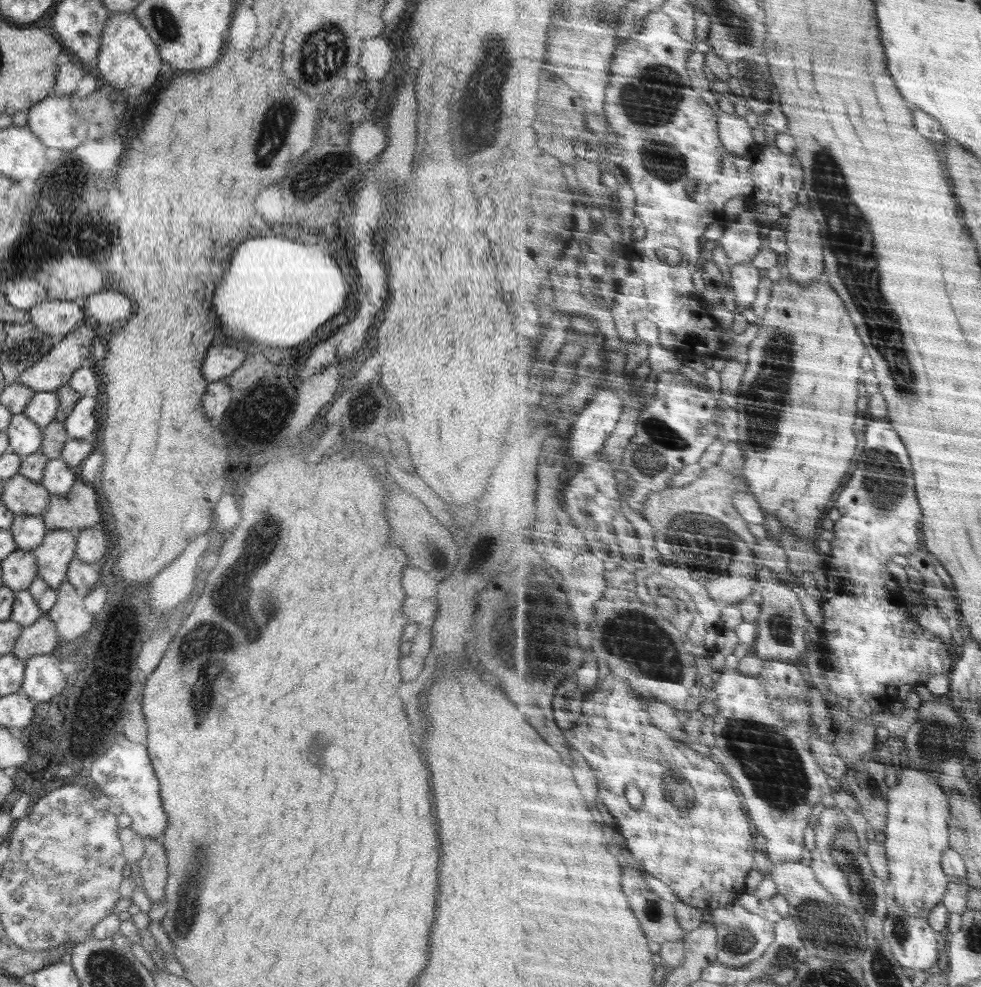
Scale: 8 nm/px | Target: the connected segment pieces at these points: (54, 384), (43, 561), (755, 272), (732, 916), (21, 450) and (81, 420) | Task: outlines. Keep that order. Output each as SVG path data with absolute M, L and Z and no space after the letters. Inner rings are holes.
M82 322L80 325L80 330L56 339L46 356L20 373L19 382L35 392L52 392L68 384L72 373L88 358L94 340L94 332Z
M66 530L46 532L42 544L32 553L37 564L37 576L52 589L66 581L69 562L75 556L76 535Z
M752 263L732 264L732 286L740 309L750 308L758 298L758 286L762 280L760 269Z
M738 902L715 912L714 920L719 932L719 960L732 968L742 968L762 958L776 940L774 925L764 914L756 914Z
M23 412L13 415L5 431L9 438L10 452L23 457L39 450L43 439L43 429Z
M86 396L77 400L70 414L63 421L70 438L81 441L92 440L92 434L98 426L94 408L96 408L96 397Z

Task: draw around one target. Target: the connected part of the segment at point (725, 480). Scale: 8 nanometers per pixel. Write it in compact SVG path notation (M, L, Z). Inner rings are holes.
M718 464L704 471L692 484L682 487L668 487L667 489L654 492L650 500L645 504L644 515L649 523L662 532L668 532L672 522L680 518L678 514L708 514L728 524L742 539L750 544L756 544L758 538L752 535L748 528L748 521L740 515L740 511L734 504L733 496L742 490L750 490L744 476L738 477L732 471L720 468Z

